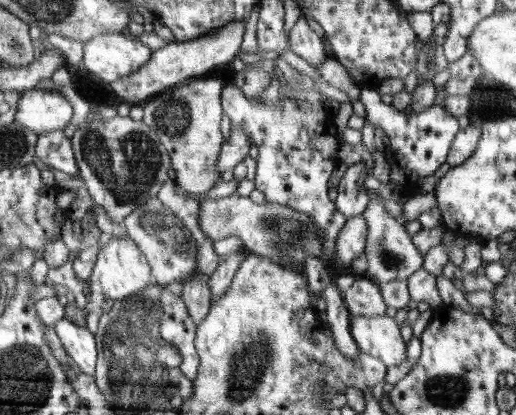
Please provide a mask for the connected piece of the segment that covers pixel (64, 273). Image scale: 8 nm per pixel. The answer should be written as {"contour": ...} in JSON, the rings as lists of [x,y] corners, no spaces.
{"contour":[[[70,252],[70,260],[66,261],[64,266],[49,269],[46,282],[52,282],[53,284],[59,284],[59,286],[67,288],[69,292],[75,295],[75,304],[81,308],[81,310],[88,312],[91,306],[87,302],[89,293],[86,285],[87,281],[83,281],[75,275],[72,268],[74,260],[74,254]]]}

